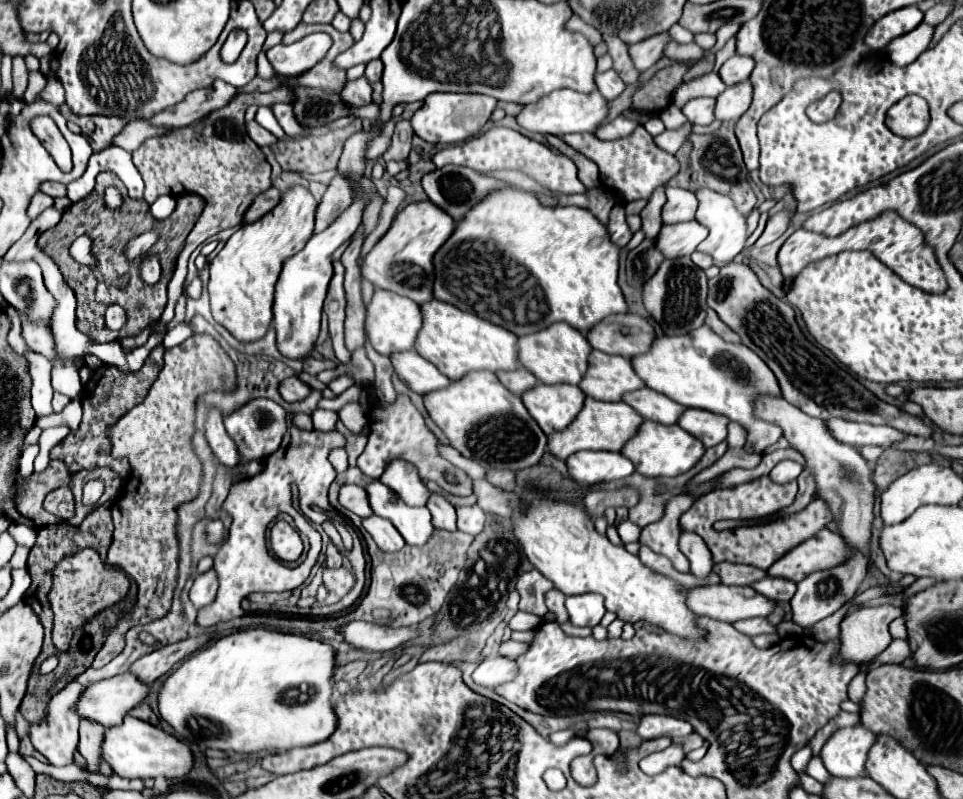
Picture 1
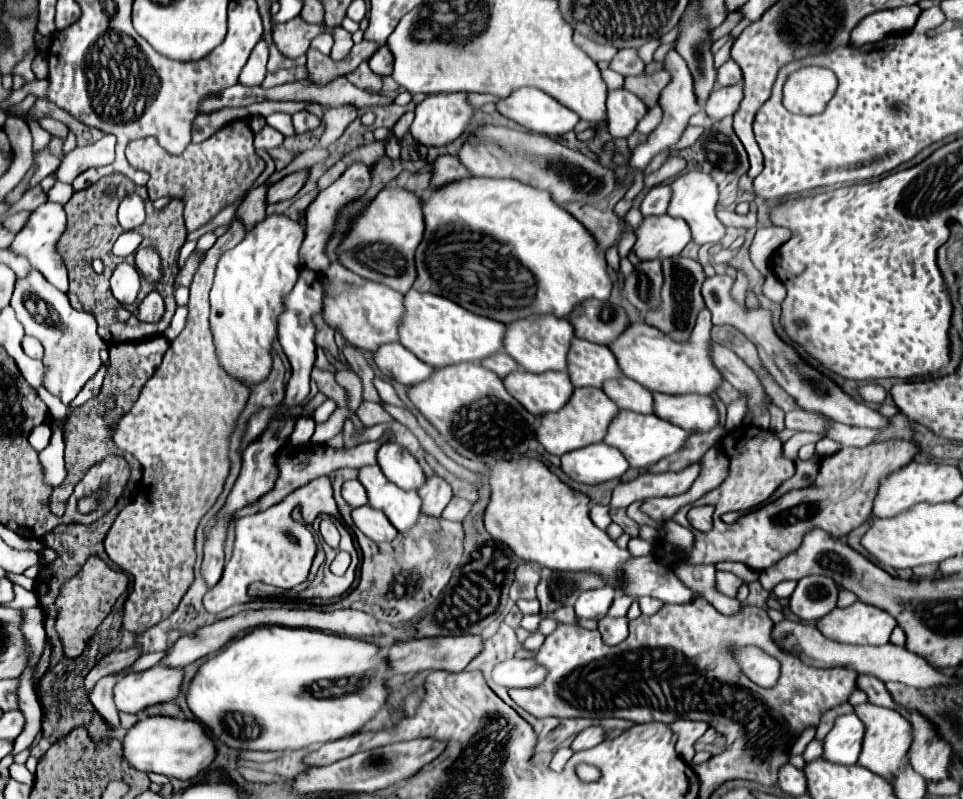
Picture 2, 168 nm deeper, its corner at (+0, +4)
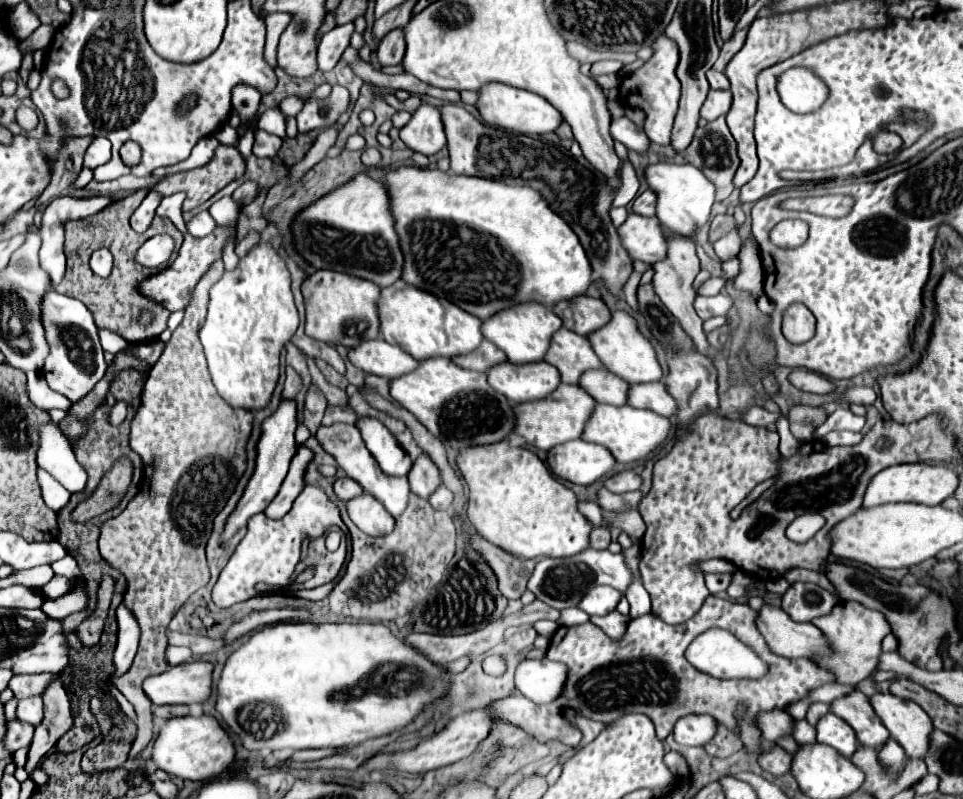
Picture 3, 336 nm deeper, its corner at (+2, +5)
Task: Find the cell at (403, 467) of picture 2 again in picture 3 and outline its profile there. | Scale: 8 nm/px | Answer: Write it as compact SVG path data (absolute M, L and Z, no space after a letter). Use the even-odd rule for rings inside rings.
M364 416L356 420L356 428L362 434L362 440L370 454L376 458L382 472L390 476L406 476L408 468L412 466L410 456L402 450L398 440L392 436L392 432L376 418Z

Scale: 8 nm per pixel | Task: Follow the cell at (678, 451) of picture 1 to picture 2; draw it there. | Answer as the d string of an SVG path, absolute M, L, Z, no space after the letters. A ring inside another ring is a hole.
M620 411L616 421L612 423L612 427L608 429L608 437L604 439L604 443L620 449L622 455L628 459L630 467L644 469L644 467L658 463L660 459L666 459L666 457L682 451L688 443L688 437L690 437L690 433L686 433L684 429L680 429L656 415L640 415L640 413L632 413L632 411Z

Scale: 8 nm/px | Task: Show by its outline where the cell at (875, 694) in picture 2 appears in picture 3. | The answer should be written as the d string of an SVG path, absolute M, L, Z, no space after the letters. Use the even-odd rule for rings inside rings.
M878 692L870 698L870 704L882 724L888 728L890 736L904 748L904 752L912 758L924 758L930 744L926 746L926 738L934 730L930 718L918 704L898 698L890 692Z

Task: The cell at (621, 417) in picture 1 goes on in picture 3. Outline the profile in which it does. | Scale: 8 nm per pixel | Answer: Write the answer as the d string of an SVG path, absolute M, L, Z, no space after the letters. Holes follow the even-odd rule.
M560 384L556 388L556 392L552 392L550 396L546 396L542 400L512 406L514 416L516 416L514 434L522 436L526 440L526 444L530 444L530 446L536 446L540 450L550 450L558 444L568 442L568 440L580 438L582 428L586 424L586 418L590 416L594 406L596 406L596 400L586 390L582 390L580 386Z

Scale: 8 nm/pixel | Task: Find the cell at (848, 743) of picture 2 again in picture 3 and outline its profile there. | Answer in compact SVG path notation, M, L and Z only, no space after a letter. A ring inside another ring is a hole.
M826 714L818 720L816 742L836 748L846 758L850 758L858 746L854 730L842 718L838 718L834 714Z

